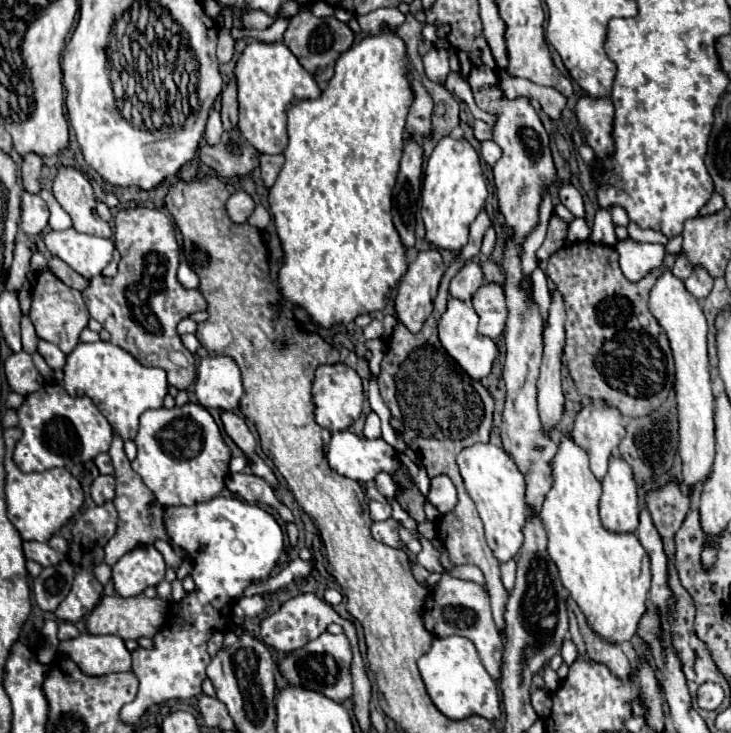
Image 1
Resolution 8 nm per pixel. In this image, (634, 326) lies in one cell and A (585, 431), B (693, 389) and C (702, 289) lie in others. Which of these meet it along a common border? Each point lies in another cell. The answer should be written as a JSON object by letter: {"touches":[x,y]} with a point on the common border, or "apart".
{"A":{"touches":[610,406]},"B":{"touches":[663,329]},"C":"apart"}

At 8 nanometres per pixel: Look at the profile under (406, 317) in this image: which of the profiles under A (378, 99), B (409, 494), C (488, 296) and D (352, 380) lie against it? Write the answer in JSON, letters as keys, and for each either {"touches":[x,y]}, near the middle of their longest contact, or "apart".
{"A":{"touches":[403,274]},"B":"apart","C":"apart","D":"apart"}

